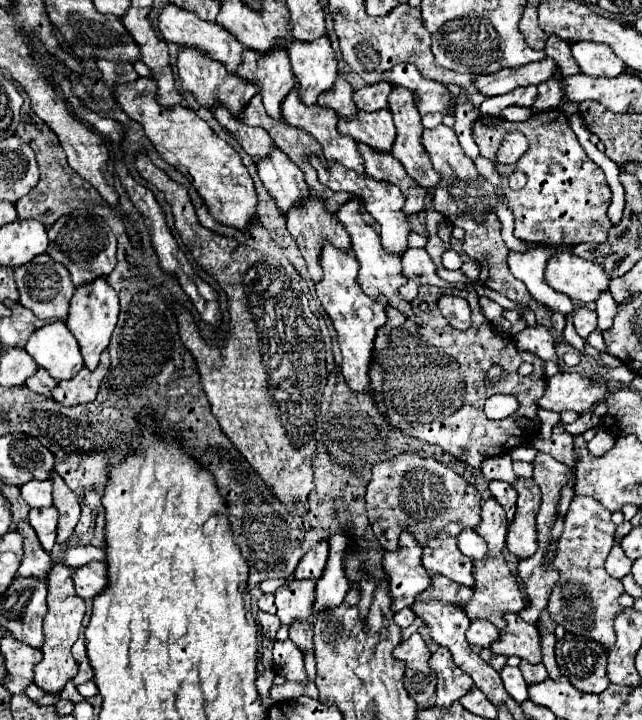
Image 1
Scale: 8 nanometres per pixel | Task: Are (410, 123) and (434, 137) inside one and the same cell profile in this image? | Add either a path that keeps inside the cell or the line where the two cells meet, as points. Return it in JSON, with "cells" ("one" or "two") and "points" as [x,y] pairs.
{"cells":"two","points":[[424,129],[421,136],[422,147],[425,148],[426,155],[429,155],[433,168],[441,174],[441,183],[437,186],[435,193]]}

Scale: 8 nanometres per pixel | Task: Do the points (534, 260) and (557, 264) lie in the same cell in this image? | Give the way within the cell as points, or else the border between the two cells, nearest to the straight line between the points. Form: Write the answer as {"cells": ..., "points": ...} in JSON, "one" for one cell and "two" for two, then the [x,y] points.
{"cells":"two","points":[[554,253],[546,263],[544,271],[545,282],[555,292],[567,295],[575,302]]}

